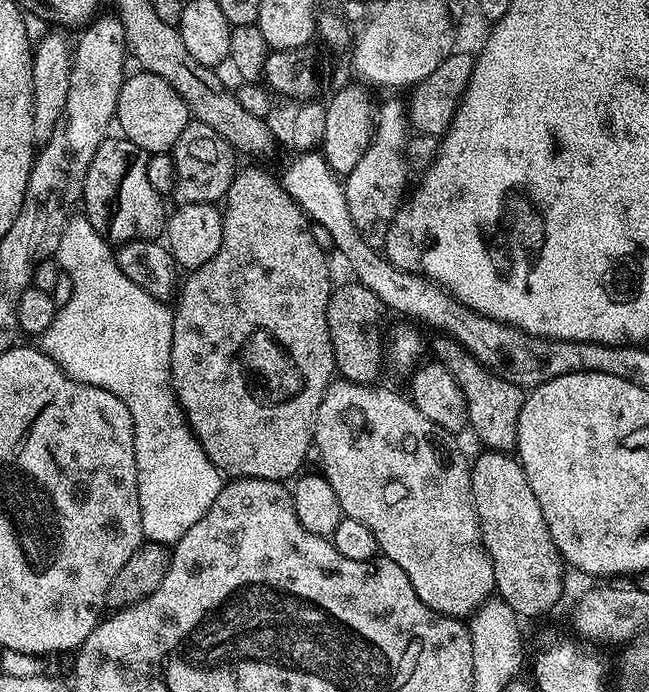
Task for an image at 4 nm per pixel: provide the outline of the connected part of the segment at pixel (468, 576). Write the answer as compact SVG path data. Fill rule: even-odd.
M343 378L333 379L329 384L322 402L318 406L316 415L316 427L314 429L314 442L321 451L321 462L319 467L322 469L322 475L334 486L334 494L338 494L338 502L342 506L345 516L354 518L354 522L362 522L374 534L378 542L380 552L385 557L398 566L410 578L418 598L426 602L435 612L441 612L444 616L455 616L457 618L471 617L472 613L489 599L496 592L496 583L494 582L494 566L490 562L487 552L484 550L484 544L480 541L480 519L476 516L476 507L472 497L472 474L469 461L464 461L464 456L456 448L451 448L448 444L443 444L440 440L435 440L434 429L430 418L422 414L411 402L407 395L399 396L396 392L391 392L388 388L369 386L367 384L355 384Z

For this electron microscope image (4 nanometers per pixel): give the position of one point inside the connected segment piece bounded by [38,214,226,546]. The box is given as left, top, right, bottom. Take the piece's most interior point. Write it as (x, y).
(111, 334)

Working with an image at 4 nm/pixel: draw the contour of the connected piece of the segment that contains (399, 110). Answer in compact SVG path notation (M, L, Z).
M388 100L384 105L379 105L370 146L366 154L362 154L358 166L354 166L354 170L350 170L343 181L346 206L350 210L354 230L362 234L366 246L377 250L383 249L390 222L405 199L406 189L409 187L410 169L404 158L404 145L407 144L409 135L410 125L405 105L396 100Z

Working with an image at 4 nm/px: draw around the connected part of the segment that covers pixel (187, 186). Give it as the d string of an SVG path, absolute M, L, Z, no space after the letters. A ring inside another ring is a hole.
M189 119L186 130L178 138L178 142L170 153L176 167L176 191L175 199L180 202L203 202L216 204L227 196L232 179L238 171L238 153L235 148L226 142L210 126L203 124L201 120Z

